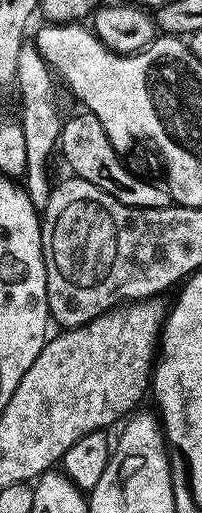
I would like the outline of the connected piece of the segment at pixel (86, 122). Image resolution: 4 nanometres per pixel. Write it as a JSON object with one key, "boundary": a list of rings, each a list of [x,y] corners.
{"boundary":[[[78,112],[71,119],[67,118],[62,123],[59,134],[57,150],[63,153],[67,166],[72,175],[77,178],[89,180],[89,184],[97,184],[109,196],[121,200],[126,206],[170,206],[172,205],[171,194],[166,185],[155,182],[146,182],[138,178],[125,163],[122,162],[120,151],[113,148],[105,128],[101,128],[101,120],[97,116],[86,112]]]}

